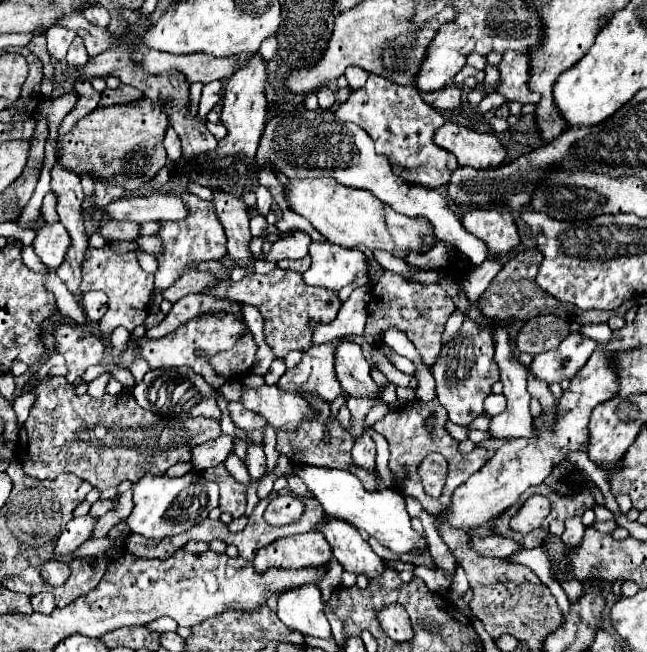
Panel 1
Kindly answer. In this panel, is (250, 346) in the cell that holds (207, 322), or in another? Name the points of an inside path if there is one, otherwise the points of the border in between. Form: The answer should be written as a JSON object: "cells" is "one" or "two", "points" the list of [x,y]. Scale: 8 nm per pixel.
{"cells":"two","points":[[229,379],[227,376],[214,371],[209,362],[210,357],[213,357],[216,353],[233,349],[236,342],[244,338],[247,329]]}

